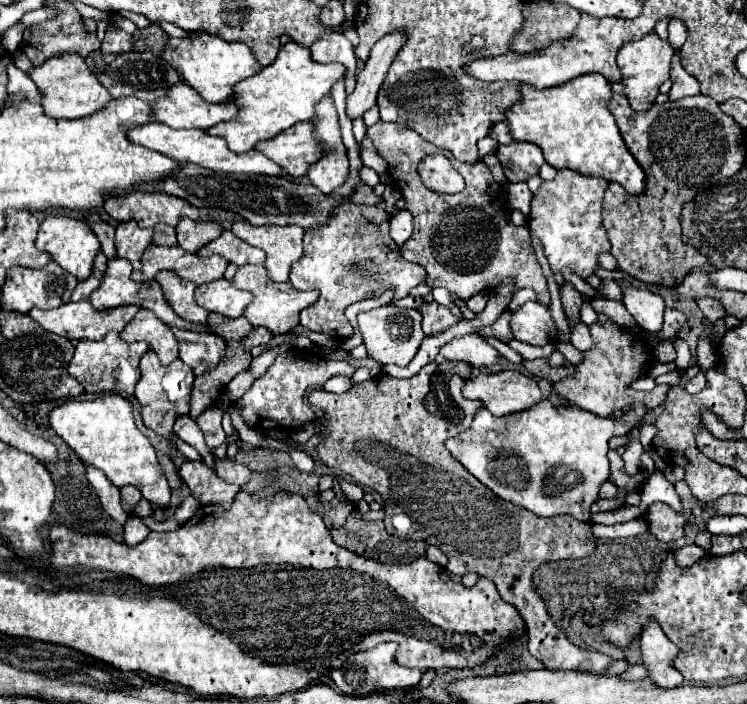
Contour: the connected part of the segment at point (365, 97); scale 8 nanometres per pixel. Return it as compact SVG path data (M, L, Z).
M394 30L376 42L362 72L358 72L356 76L354 92L346 98L346 112L350 118L362 116L368 108L376 104L378 88L384 82L386 72L394 62L394 58L398 56L404 42L406 42L406 36L400 30Z

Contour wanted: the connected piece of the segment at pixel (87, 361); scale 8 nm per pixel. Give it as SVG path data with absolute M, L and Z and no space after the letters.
M108 332L108 336L104 336L102 340L94 342L94 340L80 340L74 352L72 362L68 364L68 372L70 376L74 376L86 392L92 394L100 394L100 392L110 392L110 394L134 394L134 386L140 380L140 370L138 370L138 362L144 356L144 352L148 352L150 346L144 342L134 342L128 344L124 342L118 332Z

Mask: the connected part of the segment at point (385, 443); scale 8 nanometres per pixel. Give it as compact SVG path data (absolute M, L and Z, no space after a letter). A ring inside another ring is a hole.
M430 362L430 364L426 364L416 376L412 376L412 378L408 378L408 380L400 380L400 378L392 378L392 376L388 376L388 374L380 374L380 376L374 376L374 378L362 382L362 384L354 384L354 386L350 388L350 392L346 392L346 394L332 394L332 392L326 392L326 390L312 390L312 392L310 392L310 404L316 406L316 408L322 408L324 414L328 416L326 434L324 434L324 438L322 438L322 444L318 446L320 460L322 460L326 466L332 466L332 468L338 468L338 470L350 474L358 484L368 486L368 488L374 488L374 490L384 498L384 512L386 512L384 524L386 524L386 530L388 530L392 536L410 538L410 540L424 540L424 542L428 542L428 544L434 544L434 546L442 548L442 550L448 554L446 570L448 570L450 574L464 576L464 574L468 574L468 572L476 572L476 574L480 574L480 576L490 578L490 580L496 584L500 596L502 596L506 602L510 602L512 606L518 608L520 616L522 616L524 622L526 622L528 650L530 650L532 656L536 656L538 660L542 660L542 662L546 664L546 668L550 668L550 670L594 670L594 672L602 672L602 670L606 670L606 668L614 662L614 658L612 658L612 656L606 656L606 654L602 654L602 652L582 650L582 648L574 646L574 644L564 636L564 632L560 632L560 630L554 626L554 622L552 622L552 618L548 616L546 606L544 606L544 602L540 600L540 596L536 596L536 594L532 592L532 574L534 574L534 570L536 570L540 564L554 562L554 560L566 560L566 558L584 558L584 556L588 556L588 554L594 552L594 548L596 548L596 546L594 546L596 538L592 536L590 524L580 522L580 520L572 518L570 514L542 518L542 516L536 516L536 514L532 514L532 512L528 512L528 510L524 510L524 508L520 508L520 506L514 506L514 504L510 504L510 502L504 502L504 500L496 498L496 494L494 494L492 490L488 490L484 484L480 484L464 466L460 466L460 462L454 460L454 456L452 456L452 454L446 450L446 446L444 446L446 438L464 432L464 430L472 424L476 410L478 410L480 406L484 406L480 400L468 400L468 398L462 396L462 388L464 388L466 380L470 378L470 374L472 374L472 366L470 366L470 364L464 364L464 362L444 362L444 364L440 364L438 368L436 368L436 362ZM450 378L452 378L451 389L454 389L454 394L456 394L456 402L452 400L450 390L448 390Z

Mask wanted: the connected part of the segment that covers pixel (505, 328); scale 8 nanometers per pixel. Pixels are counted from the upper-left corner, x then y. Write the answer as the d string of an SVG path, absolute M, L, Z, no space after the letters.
M506 310L492 326L478 328L478 334L480 336L494 336L496 340L508 344L508 342L514 338L514 336L512 336L512 330L510 330L510 318L512 318L512 312Z

